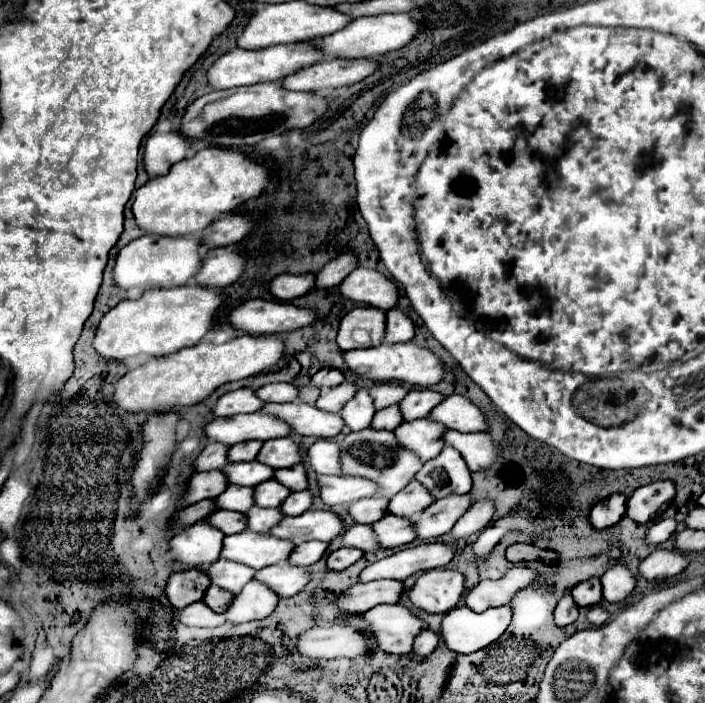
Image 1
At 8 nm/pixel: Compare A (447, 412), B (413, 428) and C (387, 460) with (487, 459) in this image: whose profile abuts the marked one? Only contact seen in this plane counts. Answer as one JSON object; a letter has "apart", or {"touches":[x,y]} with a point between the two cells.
{"A":{"touches":[465,432]},"B":{"touches":[443,437]},"C":"apart"}

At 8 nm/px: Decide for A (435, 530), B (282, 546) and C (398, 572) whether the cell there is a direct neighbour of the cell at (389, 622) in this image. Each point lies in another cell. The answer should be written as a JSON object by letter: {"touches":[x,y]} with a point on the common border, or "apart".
{"A":"apart","B":"apart","C":"apart"}

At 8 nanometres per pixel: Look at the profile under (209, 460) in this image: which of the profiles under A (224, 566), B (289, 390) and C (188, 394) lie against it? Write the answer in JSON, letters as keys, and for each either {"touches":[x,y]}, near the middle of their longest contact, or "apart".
{"A":"apart","B":"apart","C":"apart"}

